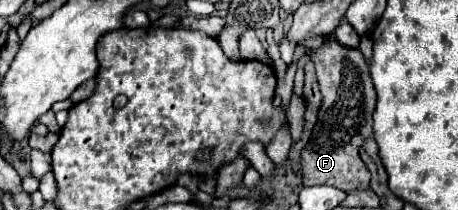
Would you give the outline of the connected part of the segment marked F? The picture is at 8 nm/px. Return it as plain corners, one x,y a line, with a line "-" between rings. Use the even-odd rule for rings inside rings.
326,38
326,42
318,50
308,50
306,54
316,66
322,106
312,136
300,154
302,182
304,186
326,184
344,192
364,190
370,186
370,180
368,170
358,156
358,150
364,138
372,136
372,112
376,108
376,92
368,64
364,62
360,50
344,48
334,38

